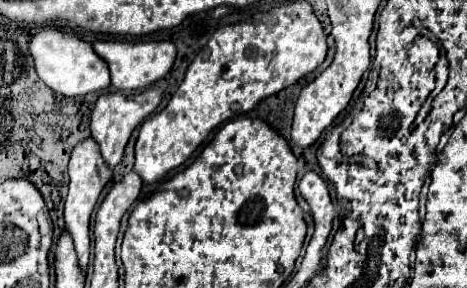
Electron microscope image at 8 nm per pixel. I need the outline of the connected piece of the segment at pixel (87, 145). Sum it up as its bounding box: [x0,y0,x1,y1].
[65,137,111,271]

